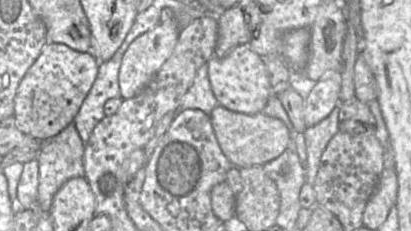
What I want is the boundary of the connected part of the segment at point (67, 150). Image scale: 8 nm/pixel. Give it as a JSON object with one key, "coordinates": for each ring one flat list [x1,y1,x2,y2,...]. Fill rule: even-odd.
{"coordinates":[[73,121,38,151,38,204,49,212,58,189,70,178,84,177,84,142]]}

